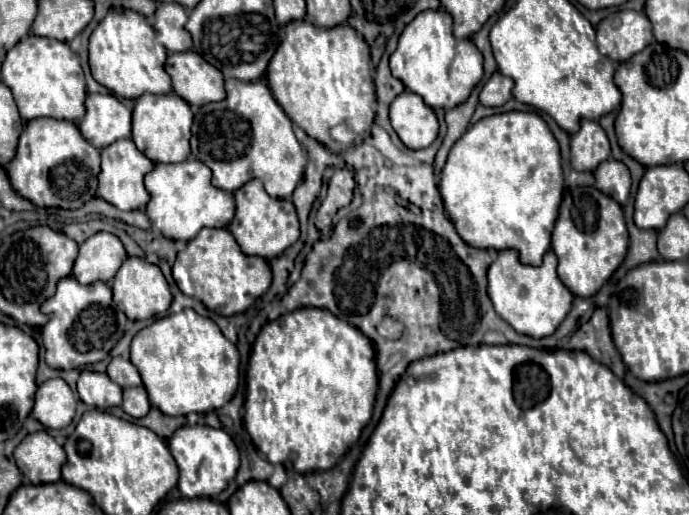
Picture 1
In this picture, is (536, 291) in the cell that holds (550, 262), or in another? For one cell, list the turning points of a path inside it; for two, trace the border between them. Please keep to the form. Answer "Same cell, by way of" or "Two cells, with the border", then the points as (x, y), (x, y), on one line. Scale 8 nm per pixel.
Same cell, by way of (538, 289)

